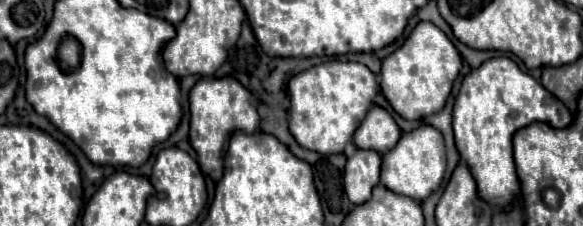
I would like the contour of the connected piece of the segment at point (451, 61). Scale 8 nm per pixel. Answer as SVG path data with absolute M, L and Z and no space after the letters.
M419 22L403 46L383 60L381 90L399 116L405 120L421 120L443 110L459 72L461 54L447 34L431 22Z

